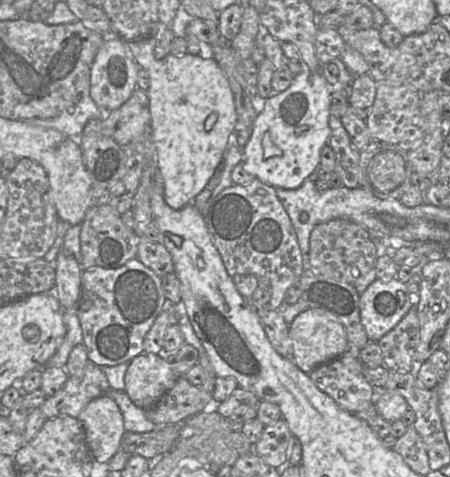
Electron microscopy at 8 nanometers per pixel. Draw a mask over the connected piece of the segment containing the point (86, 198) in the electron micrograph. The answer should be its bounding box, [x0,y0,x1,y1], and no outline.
[40,139,92,224]

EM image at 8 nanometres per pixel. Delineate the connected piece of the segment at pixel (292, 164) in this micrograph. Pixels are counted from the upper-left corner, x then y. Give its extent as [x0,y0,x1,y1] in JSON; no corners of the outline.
[242,63,332,190]

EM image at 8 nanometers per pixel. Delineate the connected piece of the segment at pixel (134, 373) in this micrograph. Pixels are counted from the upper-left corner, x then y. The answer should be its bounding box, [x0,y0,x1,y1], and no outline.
[125,353,177,409]

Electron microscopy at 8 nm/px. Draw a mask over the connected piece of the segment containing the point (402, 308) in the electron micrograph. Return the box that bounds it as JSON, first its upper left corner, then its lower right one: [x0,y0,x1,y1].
[360,278,412,342]

